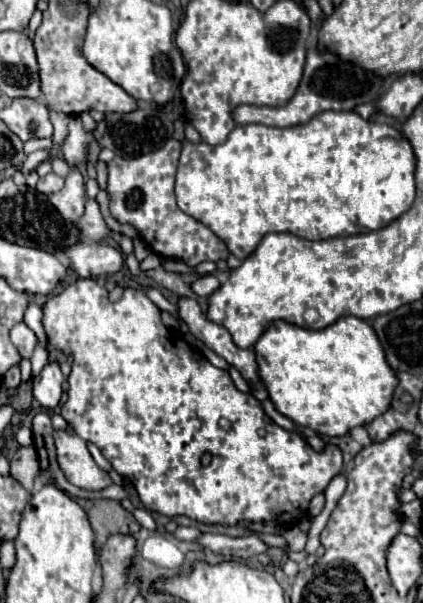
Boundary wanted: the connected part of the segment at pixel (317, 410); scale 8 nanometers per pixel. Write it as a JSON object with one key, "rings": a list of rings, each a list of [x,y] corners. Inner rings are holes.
{"rings":[[[343,316],[323,330],[307,330],[283,320],[271,322],[267,332],[257,340],[255,354],[259,376],[275,408],[295,424],[325,436],[345,436],[351,428],[373,422],[373,418],[385,414],[397,388],[397,374],[389,362],[385,362],[385,350],[381,350],[377,334],[373,334],[369,322],[355,316]]]}

